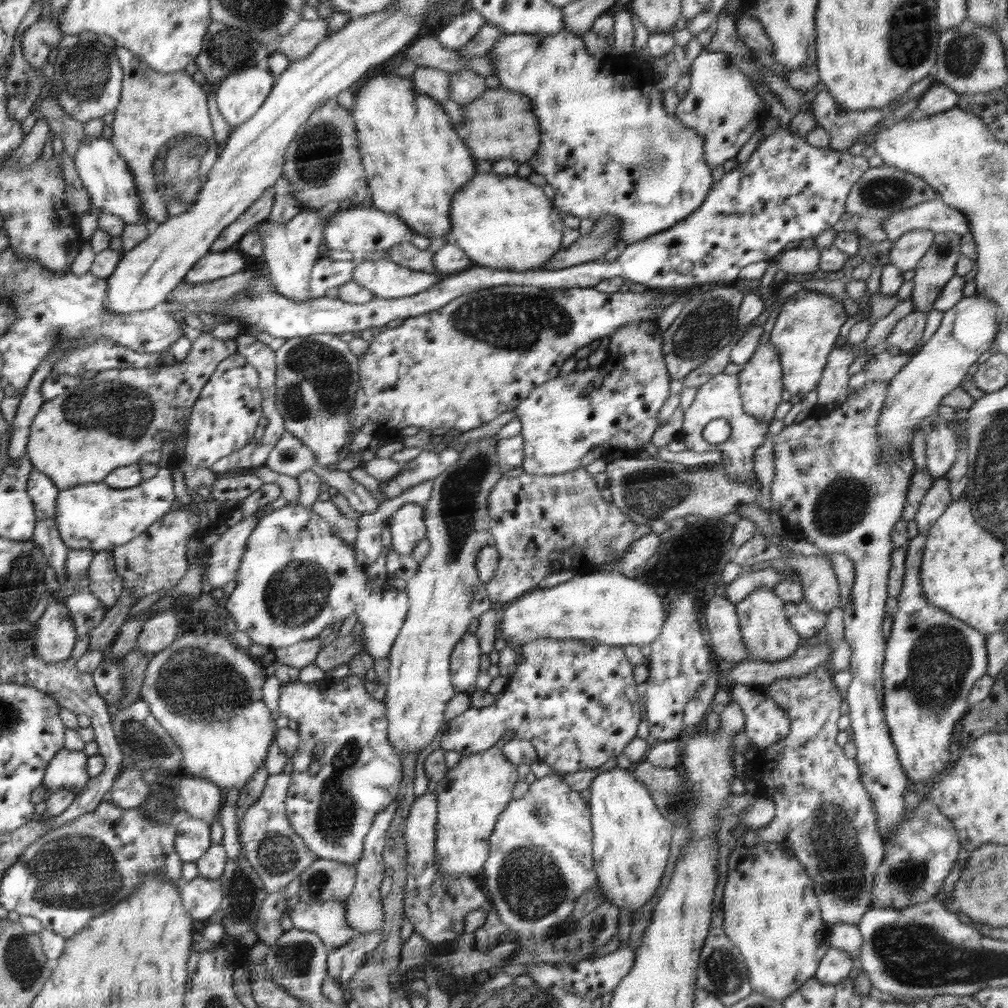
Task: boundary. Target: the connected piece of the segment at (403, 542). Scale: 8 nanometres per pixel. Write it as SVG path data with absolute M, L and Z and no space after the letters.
M405 503L388 519L391 546L398 554L409 555L417 542L425 538L424 508L418 503Z

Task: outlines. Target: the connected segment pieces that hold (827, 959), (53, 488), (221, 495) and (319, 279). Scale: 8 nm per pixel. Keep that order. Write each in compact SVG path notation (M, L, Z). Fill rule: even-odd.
M829 947L813 977L822 984L838 984L852 972L853 961L847 950Z
M32 468L29 472L28 493L36 505L36 517L54 519L57 510L57 496L60 489L50 480L46 473Z
M255 473L220 474L211 486L211 496L215 502L223 504L226 500L242 501L256 492L264 482Z
M324 256L314 264L309 284L309 300L326 296L334 286L341 287L353 280L356 264L352 260L332 260Z

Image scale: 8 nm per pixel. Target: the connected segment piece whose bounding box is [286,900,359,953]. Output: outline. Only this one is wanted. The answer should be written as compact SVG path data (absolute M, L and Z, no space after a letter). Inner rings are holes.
M337 900L312 904L293 902L286 914L291 918L294 928L315 932L329 953L359 935L359 930L347 922L345 903Z

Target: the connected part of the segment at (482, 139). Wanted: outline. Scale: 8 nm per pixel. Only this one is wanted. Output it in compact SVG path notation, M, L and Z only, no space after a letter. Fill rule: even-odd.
M506 88L486 89L474 102L462 105L464 142L474 150L475 160L502 160L508 158L526 163L540 147L540 130L534 116L531 100Z

